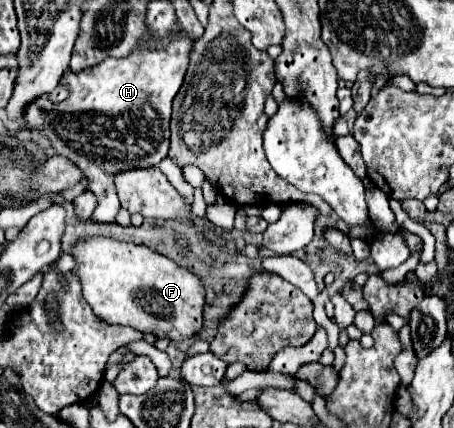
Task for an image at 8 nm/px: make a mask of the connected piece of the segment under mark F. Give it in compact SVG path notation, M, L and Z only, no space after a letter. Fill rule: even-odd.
M95 236L79 242L73 250L79 268L73 270L83 286L83 296L107 324L123 324L157 338L181 342L193 338L203 326L205 288L187 268L177 266L163 254L133 242Z

